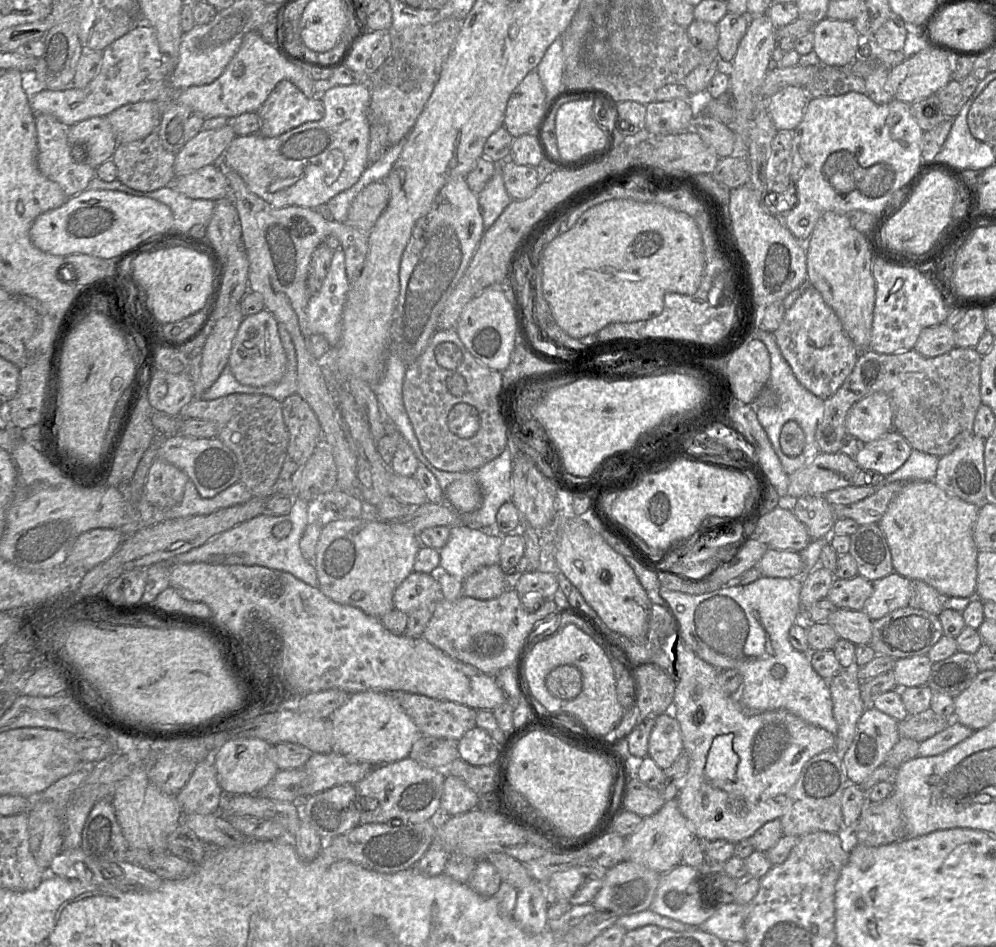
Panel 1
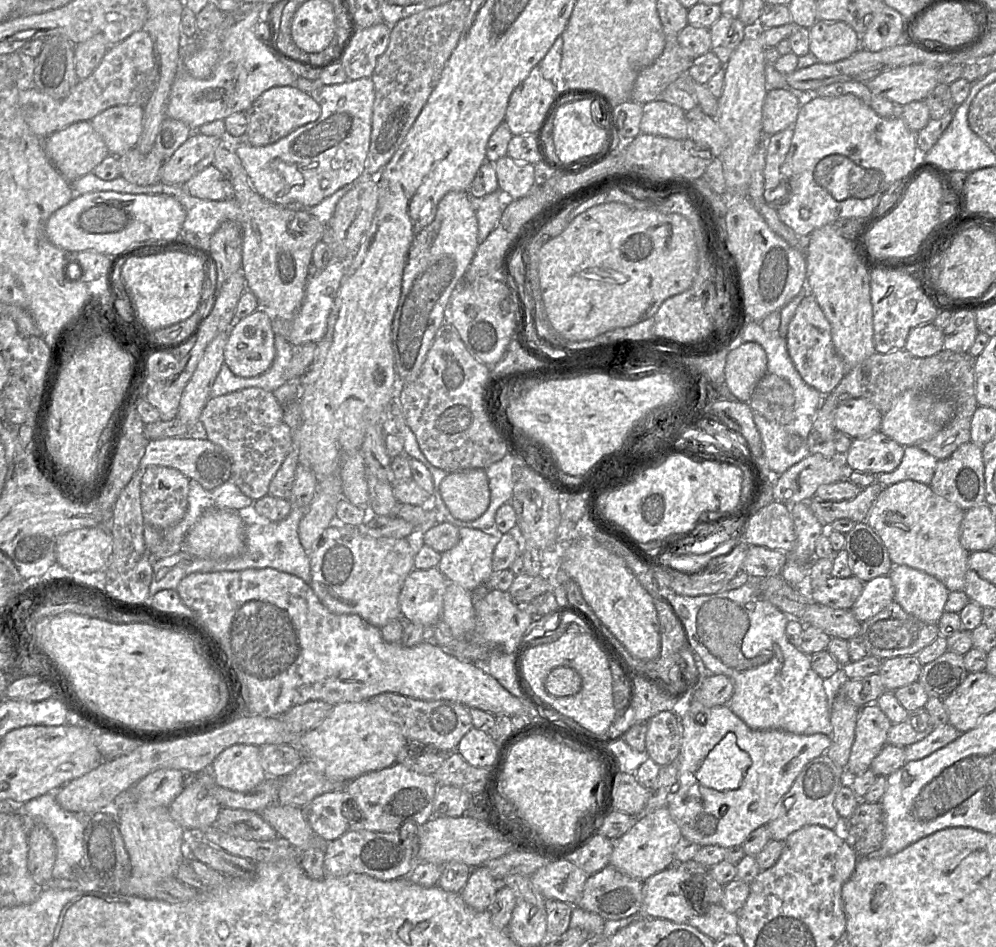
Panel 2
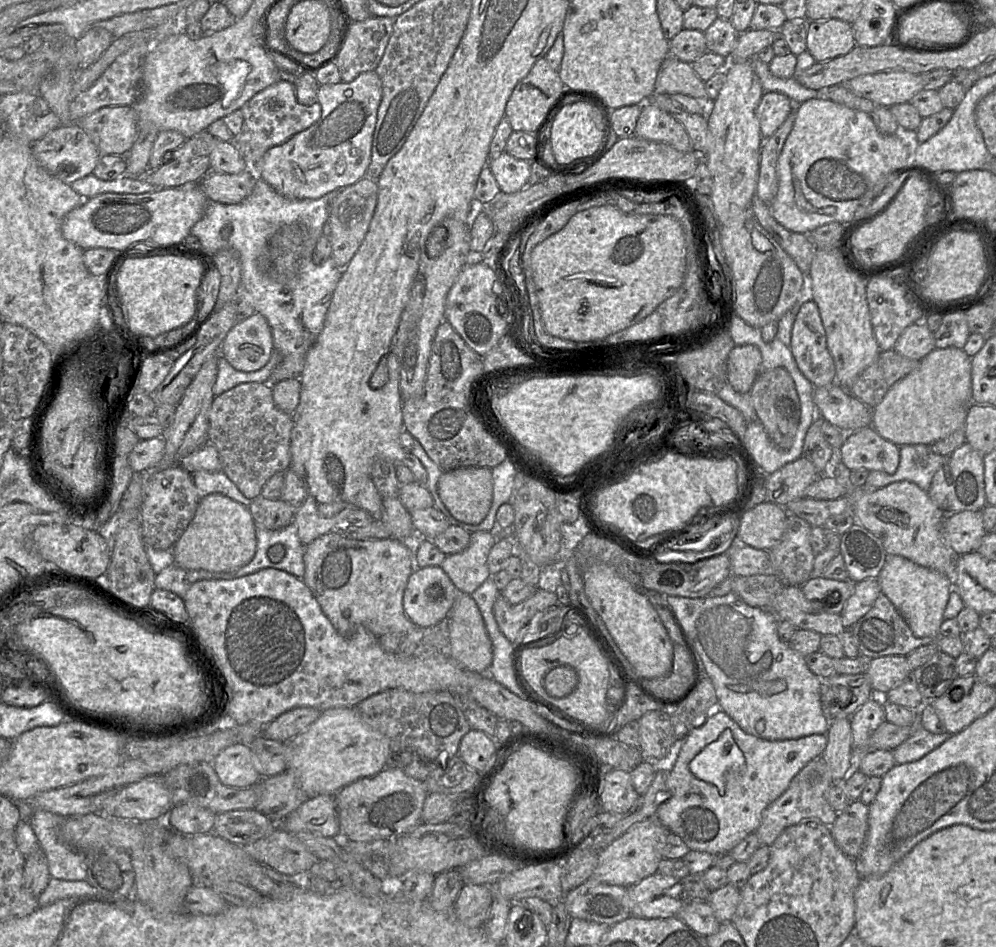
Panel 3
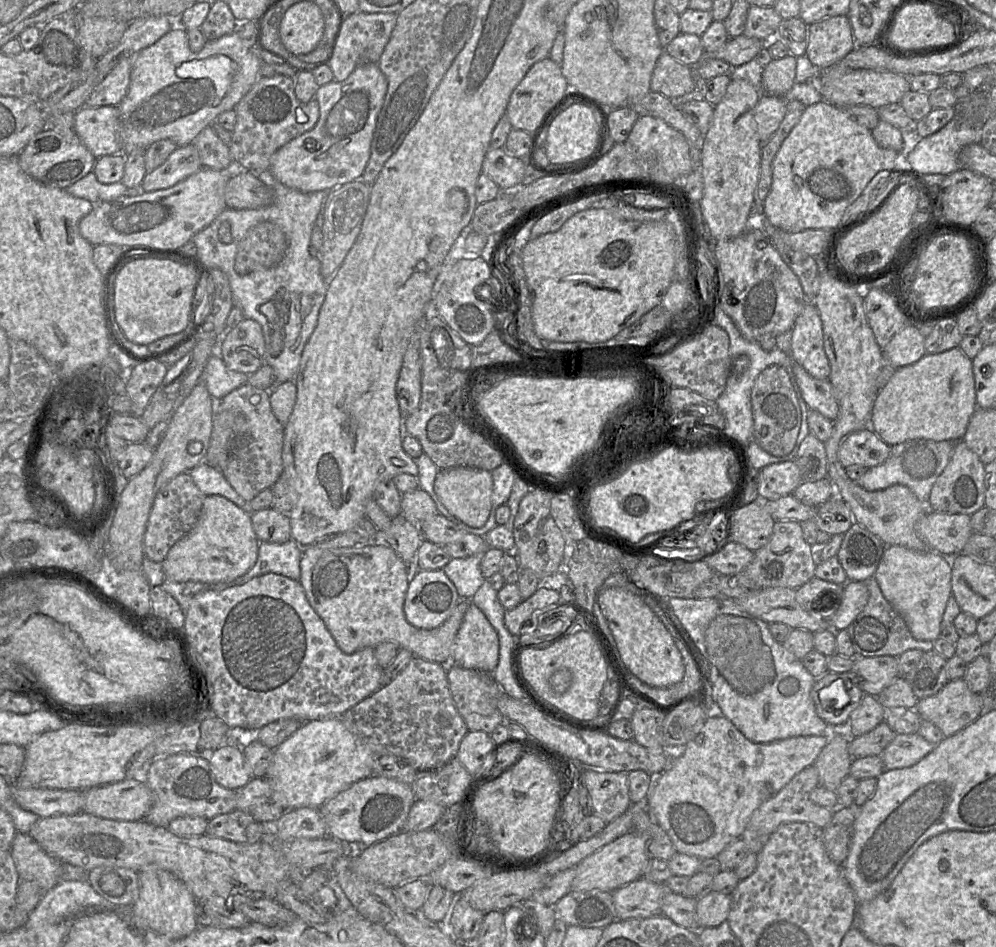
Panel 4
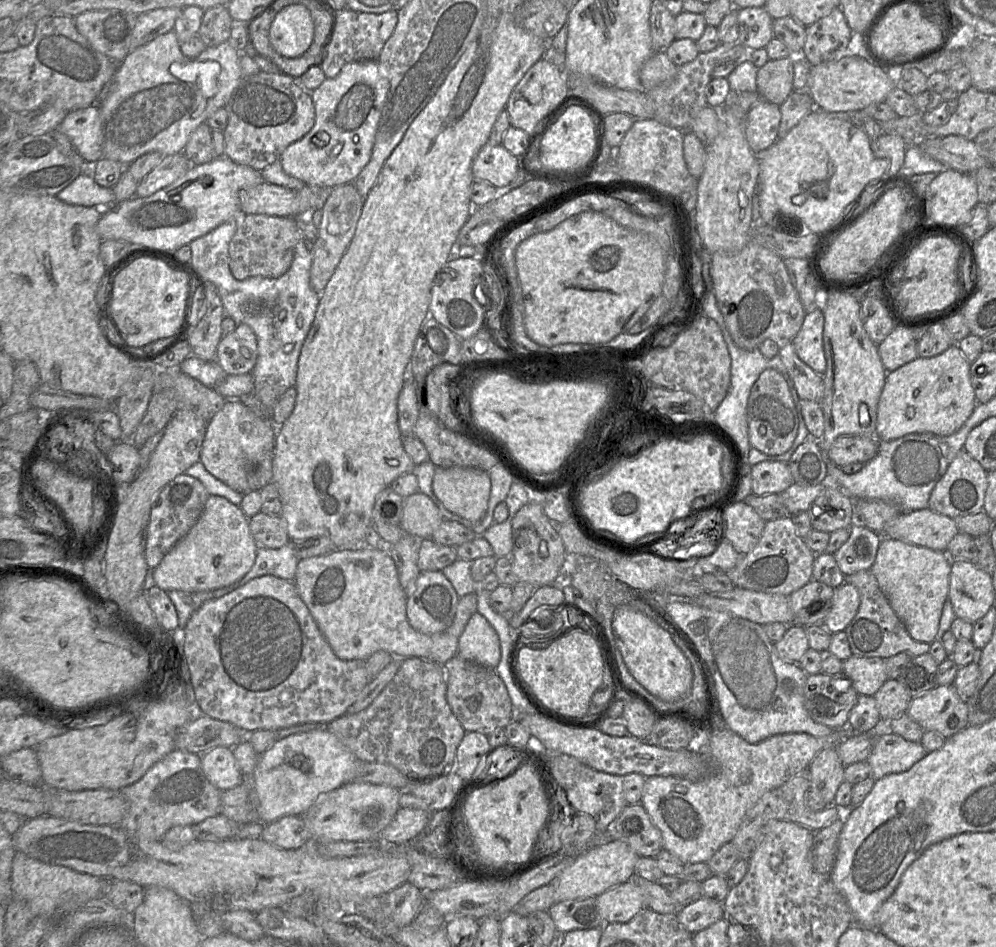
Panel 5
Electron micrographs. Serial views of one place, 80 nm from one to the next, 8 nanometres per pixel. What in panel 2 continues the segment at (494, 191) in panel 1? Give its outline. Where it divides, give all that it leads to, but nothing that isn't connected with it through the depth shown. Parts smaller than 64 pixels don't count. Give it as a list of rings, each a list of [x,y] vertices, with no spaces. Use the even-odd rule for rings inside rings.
[[[500,189],[484,195],[479,199],[472,199],[473,209],[478,222],[478,243],[485,241],[498,224],[506,206],[516,199],[509,199]]]

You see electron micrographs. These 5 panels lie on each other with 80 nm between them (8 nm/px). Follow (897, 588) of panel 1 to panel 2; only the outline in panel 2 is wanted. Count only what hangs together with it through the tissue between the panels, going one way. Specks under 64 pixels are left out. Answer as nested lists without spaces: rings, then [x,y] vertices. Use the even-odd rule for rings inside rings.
[[[888,575],[876,577],[864,583],[862,593],[850,608],[861,623],[894,601],[895,589]]]

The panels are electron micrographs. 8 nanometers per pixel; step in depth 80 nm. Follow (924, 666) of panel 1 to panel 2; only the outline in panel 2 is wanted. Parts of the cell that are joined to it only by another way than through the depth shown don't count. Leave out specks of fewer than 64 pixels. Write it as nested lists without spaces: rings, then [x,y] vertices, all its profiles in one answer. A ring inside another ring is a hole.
[[[917,656],[884,659],[878,674],[887,691],[894,691],[918,680],[922,665]]]

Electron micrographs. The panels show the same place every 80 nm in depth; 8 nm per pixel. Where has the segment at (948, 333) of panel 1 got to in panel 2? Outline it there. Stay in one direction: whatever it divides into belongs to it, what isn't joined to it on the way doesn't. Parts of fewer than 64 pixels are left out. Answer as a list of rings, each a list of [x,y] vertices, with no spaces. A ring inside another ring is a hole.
[[[933,323],[919,325],[909,332],[904,349],[913,356],[926,358],[944,350],[944,334]]]

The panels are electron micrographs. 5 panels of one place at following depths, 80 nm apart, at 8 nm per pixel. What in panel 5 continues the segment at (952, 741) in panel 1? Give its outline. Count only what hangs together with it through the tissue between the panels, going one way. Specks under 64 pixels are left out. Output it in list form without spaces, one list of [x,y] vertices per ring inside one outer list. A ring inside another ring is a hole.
[[[884,724],[872,731],[873,746],[866,761],[871,767],[871,778],[875,781],[887,774],[907,771],[927,755],[920,742],[906,740],[891,732]]]

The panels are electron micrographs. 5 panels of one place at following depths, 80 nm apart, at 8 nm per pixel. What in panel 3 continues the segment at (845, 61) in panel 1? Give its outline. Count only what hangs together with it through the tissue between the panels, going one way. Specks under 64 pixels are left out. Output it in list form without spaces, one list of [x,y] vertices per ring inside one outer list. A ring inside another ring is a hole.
[[[840,19],[808,22],[807,51],[816,62],[848,54],[856,46],[852,25]]]

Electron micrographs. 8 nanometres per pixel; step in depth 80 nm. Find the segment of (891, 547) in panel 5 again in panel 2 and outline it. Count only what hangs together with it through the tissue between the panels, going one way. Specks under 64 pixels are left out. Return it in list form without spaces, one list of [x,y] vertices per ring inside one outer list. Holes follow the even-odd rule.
[[[905,565],[892,566],[887,574],[894,586],[894,601],[905,612],[927,624],[937,624],[949,591],[931,575]]]

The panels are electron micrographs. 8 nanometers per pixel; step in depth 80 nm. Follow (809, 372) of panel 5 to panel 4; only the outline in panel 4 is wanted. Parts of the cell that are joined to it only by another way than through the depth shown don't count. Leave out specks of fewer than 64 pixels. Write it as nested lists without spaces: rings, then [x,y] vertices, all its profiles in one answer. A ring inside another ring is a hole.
[[[794,361],[793,373],[809,409],[814,409],[824,417],[834,420],[838,415],[839,405],[829,378],[823,380],[814,378],[800,364]]]

